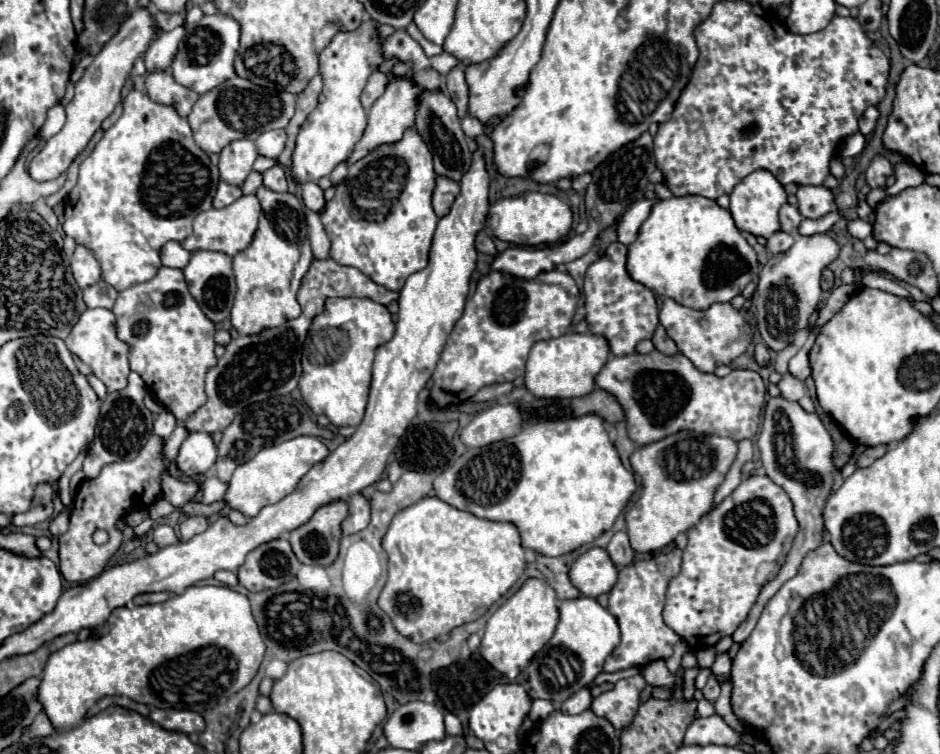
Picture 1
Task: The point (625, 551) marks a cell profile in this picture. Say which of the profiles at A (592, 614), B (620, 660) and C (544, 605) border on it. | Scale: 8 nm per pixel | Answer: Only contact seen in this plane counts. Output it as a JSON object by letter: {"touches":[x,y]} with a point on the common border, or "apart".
{"A":"apart","B":{"touches":[629,564]},"C":"apart"}

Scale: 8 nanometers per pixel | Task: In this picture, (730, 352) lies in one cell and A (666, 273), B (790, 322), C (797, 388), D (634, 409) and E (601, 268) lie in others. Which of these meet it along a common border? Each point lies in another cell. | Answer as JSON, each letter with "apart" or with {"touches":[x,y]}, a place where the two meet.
{"A":{"touches":[694,307]},"B":{"touches":[756,322]},"C":"apart","D":{"touches":[694,365]},"E":{"touches":[658,315]}}

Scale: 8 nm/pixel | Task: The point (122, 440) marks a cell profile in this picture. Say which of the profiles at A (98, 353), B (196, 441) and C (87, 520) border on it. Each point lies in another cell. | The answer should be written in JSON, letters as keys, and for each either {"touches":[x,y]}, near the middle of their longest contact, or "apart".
{"A":{"touches":[124,387]},"B":"apart","C":{"touches":[121,460]}}

